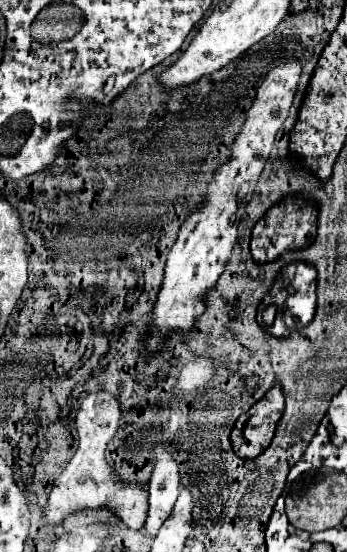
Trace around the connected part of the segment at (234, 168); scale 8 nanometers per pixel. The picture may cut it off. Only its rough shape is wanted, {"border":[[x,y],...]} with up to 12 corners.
{"border":[[301,64],[265,76],[201,208],[181,224],[149,354],[191,330],[237,242]]}

